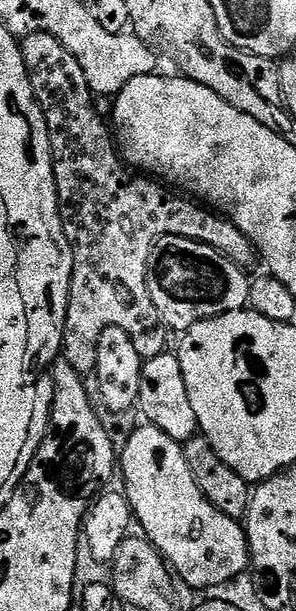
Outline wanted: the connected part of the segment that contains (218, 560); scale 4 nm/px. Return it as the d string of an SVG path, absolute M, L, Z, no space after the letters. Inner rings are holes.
M148 423L142 424L142 429L137 429L129 438L125 441L125 450L121 453L121 473L125 476L125 486L123 486L123 492L125 498L129 501L129 506L133 508L133 515L136 524L141 524L140 532L144 536L148 537L150 545L154 545L157 550L160 551L161 556L165 558L169 565L176 565L178 569L181 569L181 573L185 574L185 577L189 581L193 582L193 585L210 585L213 582L223 581L227 577L233 576L233 573L237 573L241 566L245 565L245 553L249 549L249 542L243 542L242 536L245 533L244 524L236 516L225 513L222 509L218 509L209 498L203 495L203 491L199 487L199 483L195 483L195 475L191 471L191 467L187 463L185 458L185 450L182 442L171 439L171 435L167 435L163 431L159 431L155 426Z

